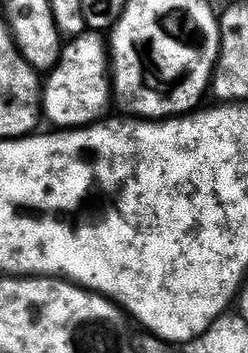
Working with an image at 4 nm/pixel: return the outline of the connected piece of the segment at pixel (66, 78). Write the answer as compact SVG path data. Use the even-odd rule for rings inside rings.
M91 29L69 38L63 44L58 65L47 76L42 87L42 111L56 129L90 127L109 114L108 102L114 99L110 78L110 47L103 34Z

